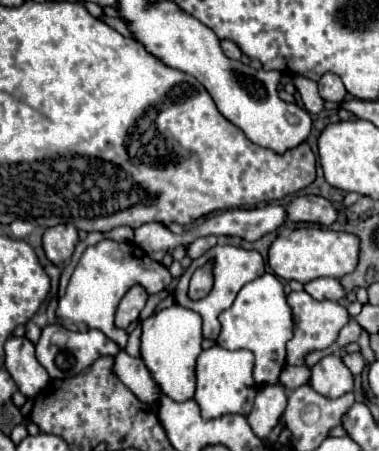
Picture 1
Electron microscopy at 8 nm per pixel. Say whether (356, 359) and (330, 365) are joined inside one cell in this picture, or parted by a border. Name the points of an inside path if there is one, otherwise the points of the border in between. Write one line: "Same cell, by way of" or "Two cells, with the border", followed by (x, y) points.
Two cells, with the border (341, 357), (344, 366), (346, 366), (346, 368), (350, 370), (350, 372), (353, 374), (353, 377)

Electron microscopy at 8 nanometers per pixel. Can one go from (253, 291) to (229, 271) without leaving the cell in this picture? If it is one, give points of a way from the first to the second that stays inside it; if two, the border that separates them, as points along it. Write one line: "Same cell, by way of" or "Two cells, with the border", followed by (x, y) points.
Two cells, with the border (217, 341), (221, 332), (221, 324), (218, 320), (219, 315), (232, 306), (238, 292), (248, 282), (260, 278), (260, 276), (266, 273)

